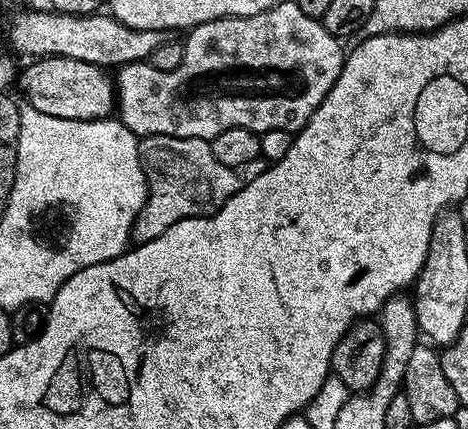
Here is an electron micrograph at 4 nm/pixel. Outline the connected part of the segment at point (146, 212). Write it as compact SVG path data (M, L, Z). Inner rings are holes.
M178 136L140 139L140 159L148 185L148 199L132 226L132 237L137 243L149 242L162 236L162 232L166 232L170 224L178 224L178 220L204 218L220 210L222 204L230 200L230 196L246 188L250 180L262 176L262 172L266 172L270 165L268 159L261 156L250 160L250 164L226 168L226 164L218 164L209 139Z

